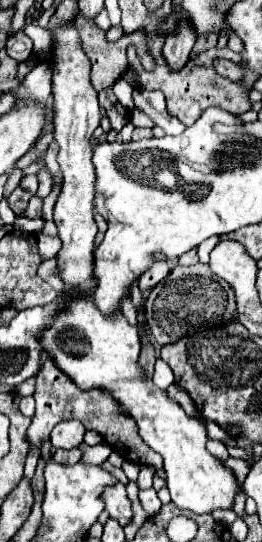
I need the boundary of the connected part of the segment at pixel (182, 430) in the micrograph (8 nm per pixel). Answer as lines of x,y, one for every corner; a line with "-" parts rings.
64,24
54,32
56,50
52,52
54,70
54,138
60,146
58,164
62,170
62,192
54,206
54,224
62,248
56,254
60,278
64,282
62,294
66,296
64,308
54,316
50,328
38,334
42,352
80,388
100,388
116,400
130,418
136,420
140,438
164,458
166,482
172,502
194,514
210,514
216,508
232,508
234,494
240,490
232,470
224,468
206,450
206,428
194,416
188,416
180,404
168,398
138,364
140,338
138,328
130,326
122,314
104,316
92,302
90,292
96,288
94,280
94,164
92,164
92,134
100,126
98,94
90,84
90,62
82,52
78,30

